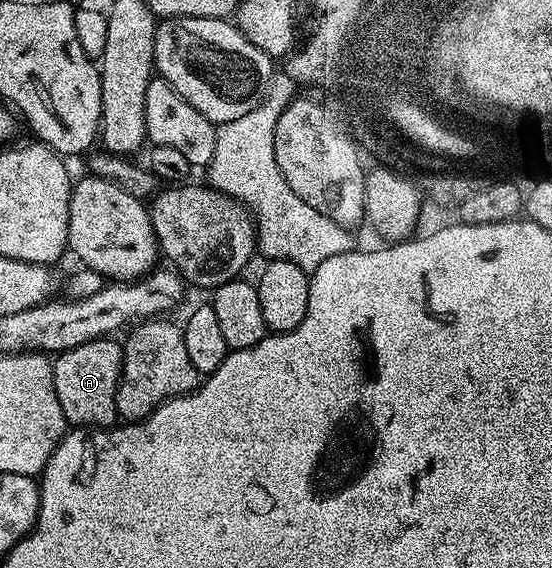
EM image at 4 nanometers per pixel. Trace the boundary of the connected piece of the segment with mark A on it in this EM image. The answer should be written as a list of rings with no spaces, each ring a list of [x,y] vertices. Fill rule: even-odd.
[[[100,337],[52,358],[55,395],[59,395],[59,407],[63,407],[63,415],[70,426],[113,427],[118,424],[115,395],[121,378],[123,345],[120,340],[113,340],[117,339]]]

